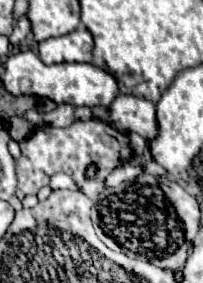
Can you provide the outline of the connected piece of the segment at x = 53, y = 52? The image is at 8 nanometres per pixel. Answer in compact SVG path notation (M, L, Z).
M77 28L65 36L49 38L39 44L39 58L45 64L59 62L91 62L93 38L85 28Z

